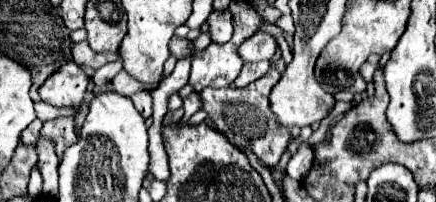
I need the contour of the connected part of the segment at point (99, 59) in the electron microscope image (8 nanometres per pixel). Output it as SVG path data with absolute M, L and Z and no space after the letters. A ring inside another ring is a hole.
M81 41L81 43L75 43L73 45L73 61L81 67L91 67L91 69L99 69L111 61L117 61L119 59L119 53L95 53L87 41Z

